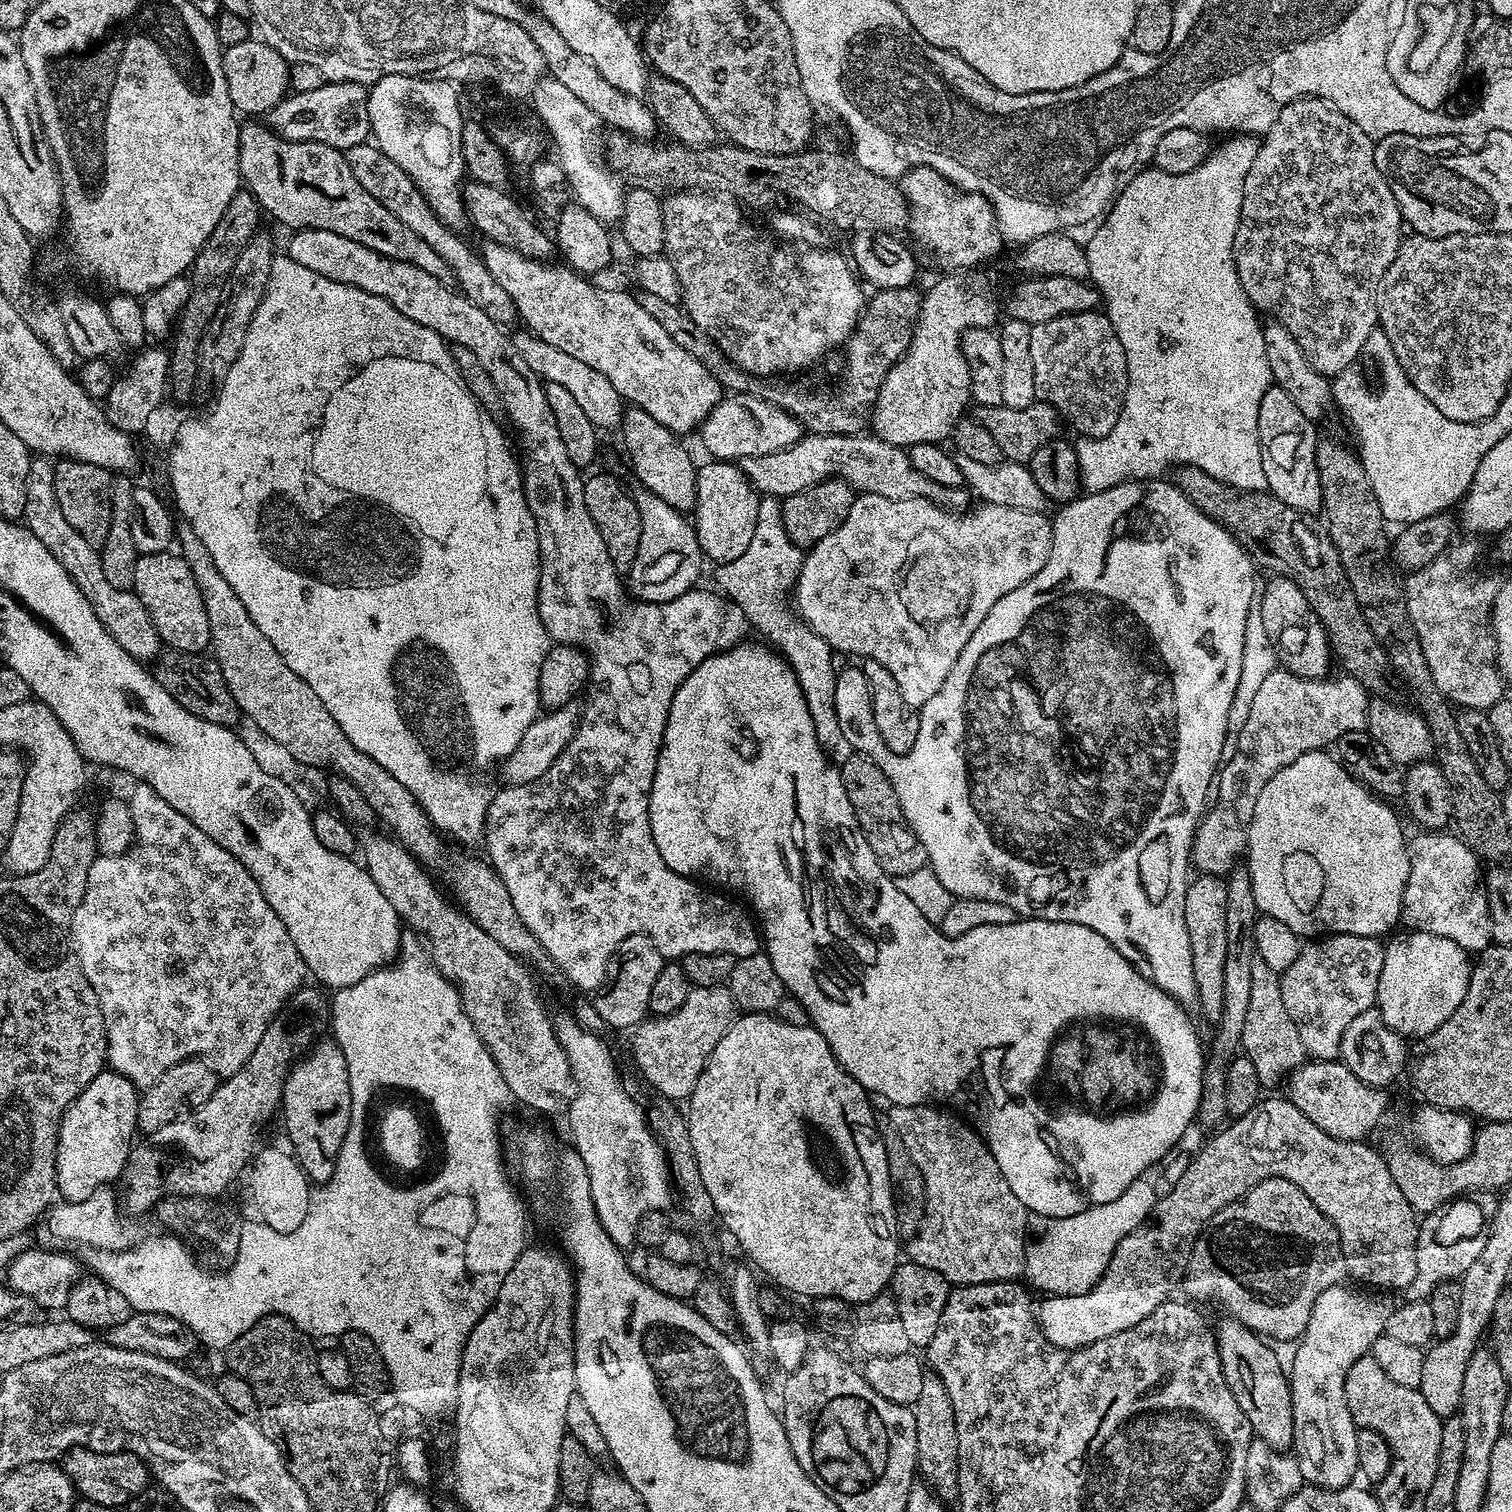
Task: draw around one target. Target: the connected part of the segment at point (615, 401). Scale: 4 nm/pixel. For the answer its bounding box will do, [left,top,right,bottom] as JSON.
[511,330,626,430]

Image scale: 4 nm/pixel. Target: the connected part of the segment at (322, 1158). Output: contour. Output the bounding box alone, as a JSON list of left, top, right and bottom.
[282,1038,352,1186]

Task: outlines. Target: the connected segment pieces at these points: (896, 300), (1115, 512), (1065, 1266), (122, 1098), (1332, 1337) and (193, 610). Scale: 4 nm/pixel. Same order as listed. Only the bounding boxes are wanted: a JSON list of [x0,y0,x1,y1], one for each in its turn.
[[774,287,921,436],[834,478,1258,1006],[1024,1178,1158,1296],[56,1070,140,1203],[1289,1285,1392,1489],[133,550,211,654]]

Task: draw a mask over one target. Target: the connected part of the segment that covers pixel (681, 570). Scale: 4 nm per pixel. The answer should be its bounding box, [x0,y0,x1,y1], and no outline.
[626,490,706,604]

